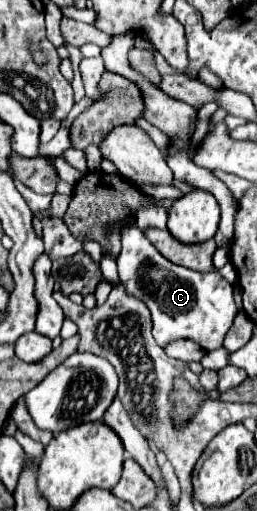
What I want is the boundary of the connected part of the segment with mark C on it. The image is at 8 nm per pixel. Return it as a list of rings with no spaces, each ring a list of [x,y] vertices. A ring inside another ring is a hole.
[[[137,226],[123,230],[123,248],[117,268],[127,292],[139,296],[139,300],[147,304],[153,318],[153,336],[159,346],[175,338],[193,340],[207,352],[223,346],[223,338],[235,320],[237,306],[231,284],[219,272],[201,274],[169,262]]]

